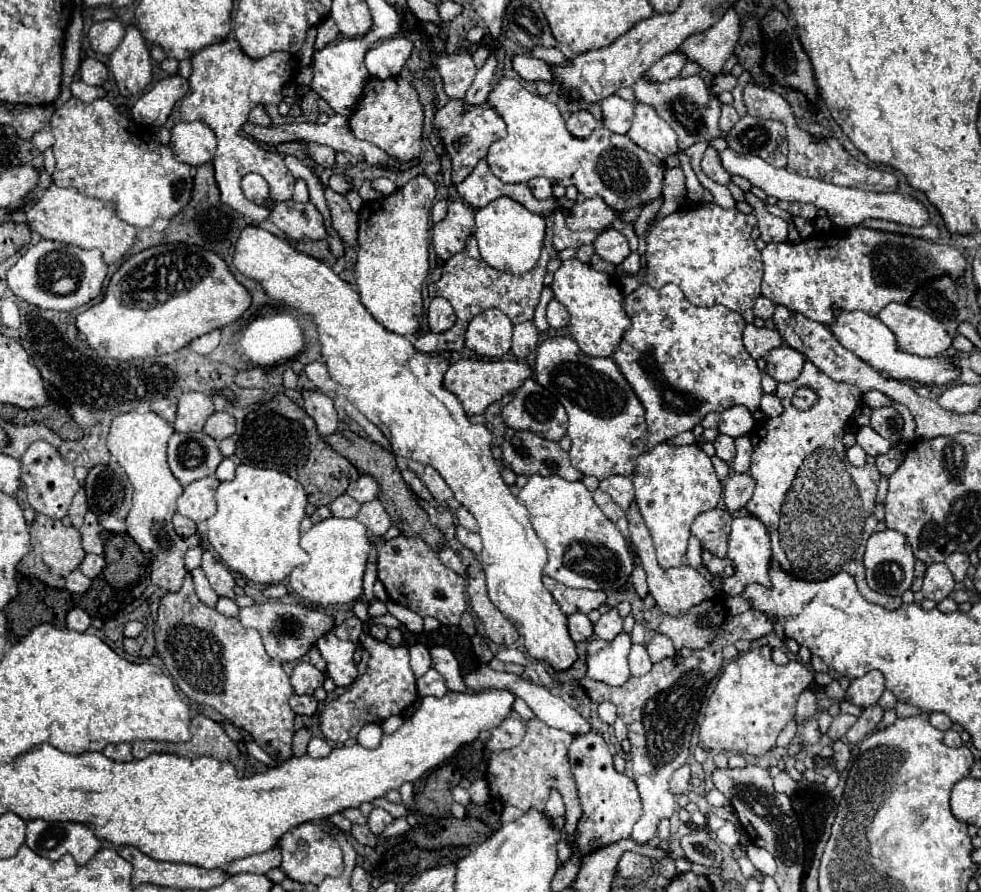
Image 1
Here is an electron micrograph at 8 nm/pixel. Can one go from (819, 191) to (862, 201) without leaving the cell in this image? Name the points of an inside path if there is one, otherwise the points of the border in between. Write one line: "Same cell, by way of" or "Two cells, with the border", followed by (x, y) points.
Same cell, by way of (843, 195)

